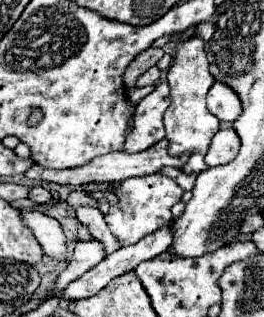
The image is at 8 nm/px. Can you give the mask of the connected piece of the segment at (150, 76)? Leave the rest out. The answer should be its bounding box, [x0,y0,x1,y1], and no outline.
[137,67,161,87]

